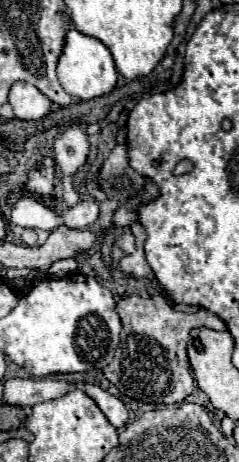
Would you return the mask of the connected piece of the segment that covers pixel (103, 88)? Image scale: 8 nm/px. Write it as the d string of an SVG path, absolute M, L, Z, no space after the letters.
M72 29L66 35L66 45L64 45L64 51L58 61L58 79L66 93L70 93L76 99L86 101L86 99L96 99L96 97L108 95L116 85L118 71L116 71L112 55L104 43Z

